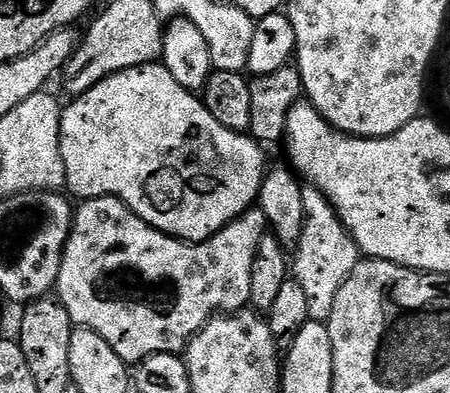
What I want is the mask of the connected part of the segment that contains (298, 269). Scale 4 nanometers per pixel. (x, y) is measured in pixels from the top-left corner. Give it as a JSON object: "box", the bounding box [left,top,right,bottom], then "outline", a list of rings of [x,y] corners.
{"box":[292,185,360,323],"outline":[[[309,185],[303,186],[302,192],[304,229],[300,233],[298,246],[292,251],[292,278],[308,296],[309,320],[326,323],[332,317],[332,305],[336,302],[340,288],[360,261],[360,252],[350,230],[342,224],[334,206],[326,200],[325,193]]]}

